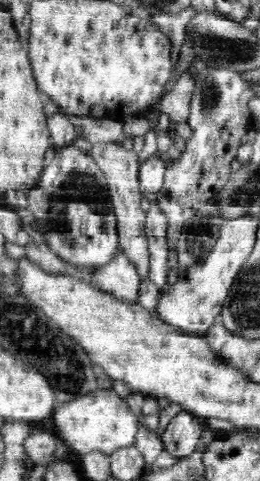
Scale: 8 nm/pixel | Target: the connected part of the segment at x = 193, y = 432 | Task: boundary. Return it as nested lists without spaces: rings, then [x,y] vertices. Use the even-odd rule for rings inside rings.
[[[182,410],[161,432],[164,449],[177,458],[192,454],[201,440],[203,422],[199,417]]]

